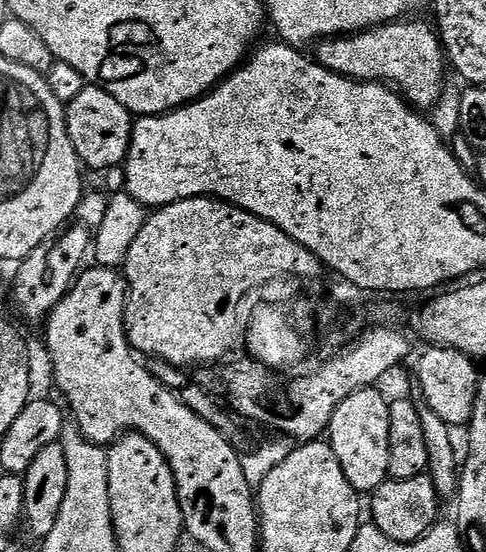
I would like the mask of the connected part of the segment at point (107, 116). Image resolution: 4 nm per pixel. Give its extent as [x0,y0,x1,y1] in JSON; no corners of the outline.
[65,84,134,171]

